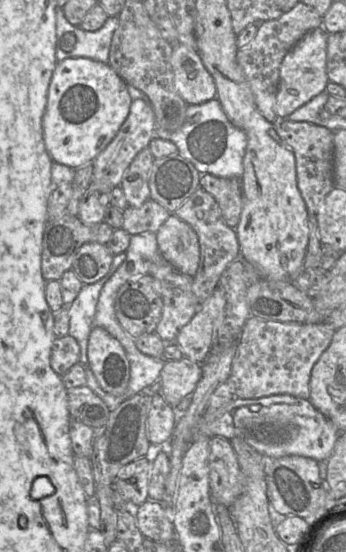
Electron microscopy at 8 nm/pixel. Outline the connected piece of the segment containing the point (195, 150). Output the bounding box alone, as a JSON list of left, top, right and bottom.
[156,98,247,178]

